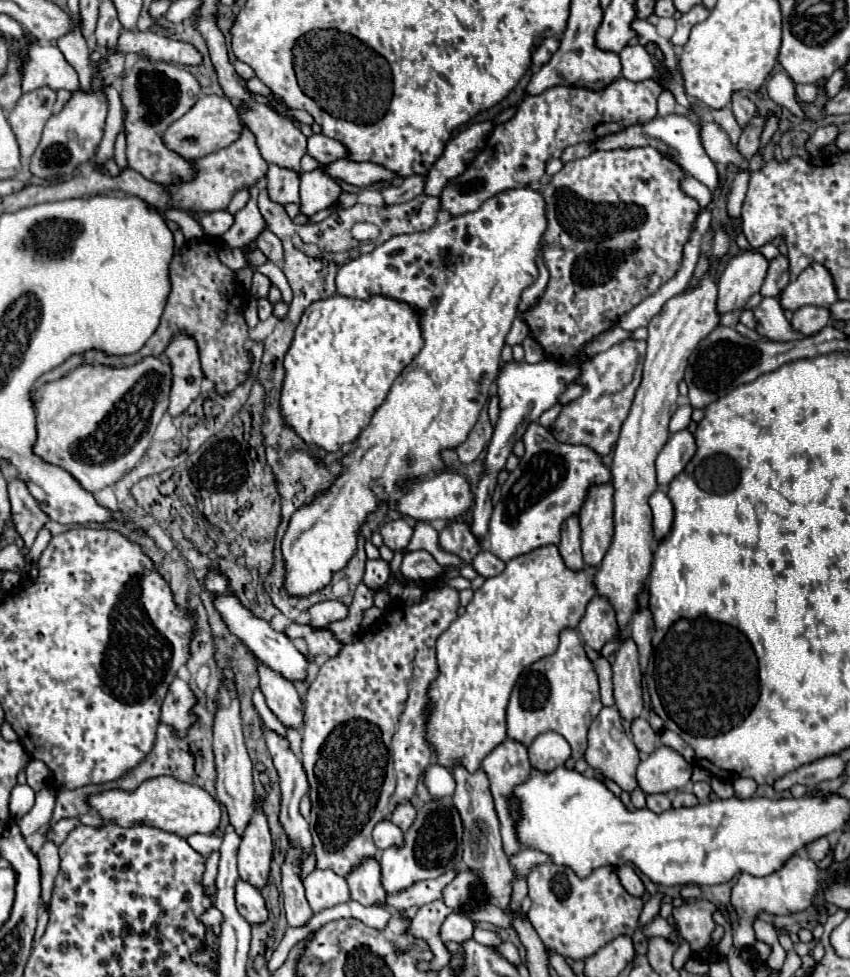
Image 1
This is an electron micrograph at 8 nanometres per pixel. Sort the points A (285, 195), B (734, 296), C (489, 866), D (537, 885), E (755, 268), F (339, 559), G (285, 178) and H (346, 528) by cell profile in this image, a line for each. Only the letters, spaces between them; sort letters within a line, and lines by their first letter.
A G
B E
C
D
F H

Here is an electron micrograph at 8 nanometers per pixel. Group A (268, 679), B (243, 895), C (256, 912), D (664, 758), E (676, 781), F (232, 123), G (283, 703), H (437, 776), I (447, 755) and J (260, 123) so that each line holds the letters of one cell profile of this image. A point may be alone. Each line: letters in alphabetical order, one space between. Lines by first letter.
A G
B C
D E
F
H
I
J

